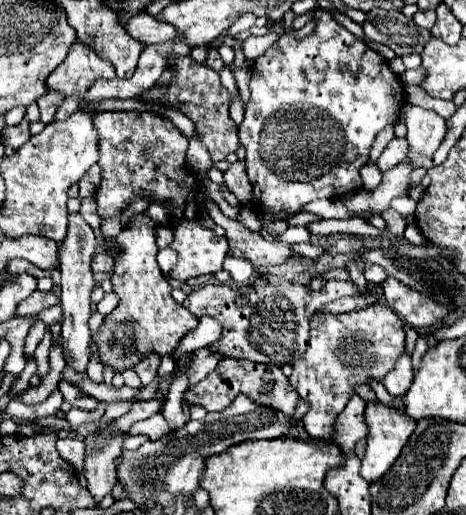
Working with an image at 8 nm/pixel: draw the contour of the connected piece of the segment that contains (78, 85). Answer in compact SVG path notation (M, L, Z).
M74 44L66 60L48 76L46 86L62 94L64 98L68 96L84 98L96 80L112 78L116 78L112 64L102 62L90 48L80 48L80 44Z

